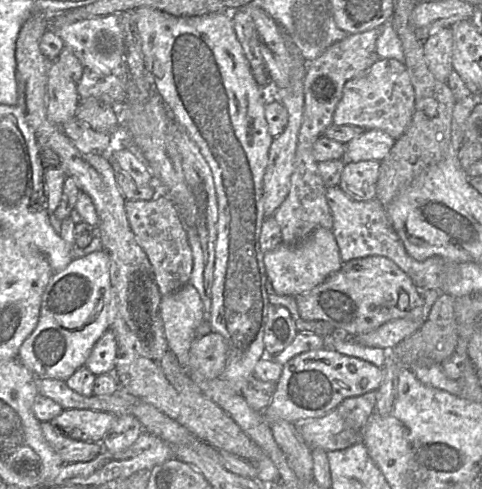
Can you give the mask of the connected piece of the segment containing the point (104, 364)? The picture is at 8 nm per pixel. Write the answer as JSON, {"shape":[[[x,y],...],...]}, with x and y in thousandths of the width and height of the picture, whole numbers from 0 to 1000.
{"shape":[[[226,673],[197,701],[176,746],[199,771],[214,765],[237,763],[241,730],[241,687],[239,681]]]}

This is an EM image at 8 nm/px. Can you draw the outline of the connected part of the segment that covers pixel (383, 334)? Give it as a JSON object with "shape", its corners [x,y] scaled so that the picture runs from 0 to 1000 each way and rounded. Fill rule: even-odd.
{"shape":[[[888,591],[876,593],[876,601],[878,622],[859,630],[840,648],[805,656],[772,677],[724,691],[755,708],[811,714],[873,669],[898,620],[923,599],[905,591]]]}

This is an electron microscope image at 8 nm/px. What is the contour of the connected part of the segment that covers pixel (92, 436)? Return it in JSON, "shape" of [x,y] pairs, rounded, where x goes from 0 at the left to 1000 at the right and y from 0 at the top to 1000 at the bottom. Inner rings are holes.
{"shape":[[[187,836],[131,838],[104,863],[129,890],[168,904],[207,906],[241,865],[239,849]]]}

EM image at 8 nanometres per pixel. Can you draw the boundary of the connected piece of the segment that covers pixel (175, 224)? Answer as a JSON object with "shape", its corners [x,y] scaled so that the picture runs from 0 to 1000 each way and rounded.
{"shape":[[[330,397],[313,409],[261,409],[259,431],[282,493],[315,542],[334,603],[351,603],[388,581],[400,548],[400,521],[376,438],[355,405]]]}

